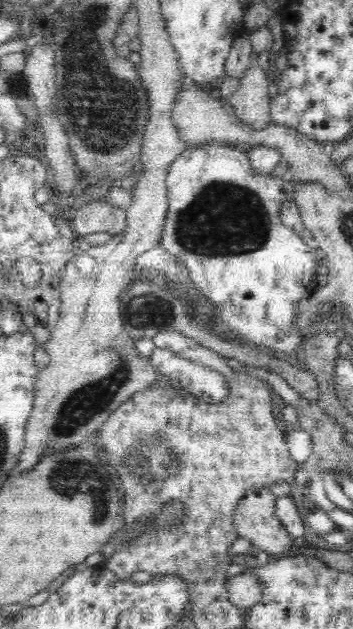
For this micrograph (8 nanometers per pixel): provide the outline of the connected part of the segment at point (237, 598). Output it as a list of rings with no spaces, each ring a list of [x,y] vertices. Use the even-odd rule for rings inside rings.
[[[242,571],[228,580],[229,601],[246,611],[262,599],[263,590],[259,577],[253,571]]]

